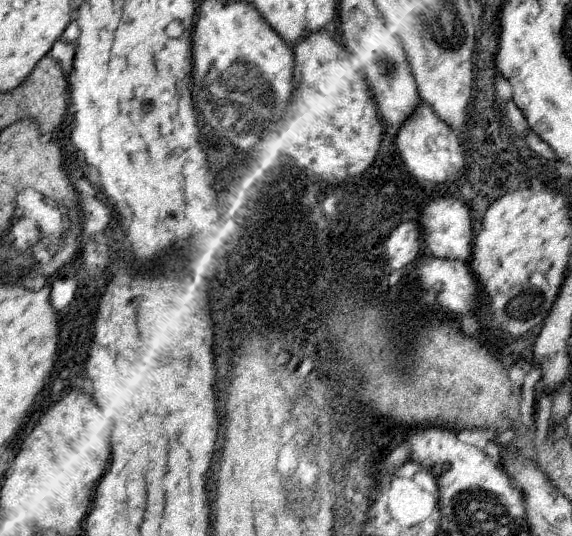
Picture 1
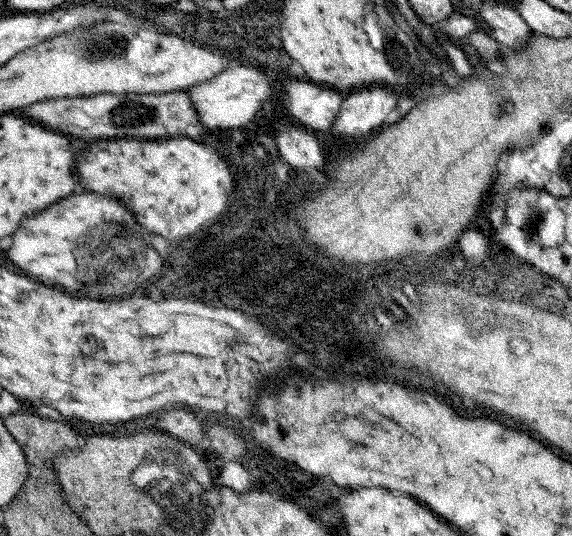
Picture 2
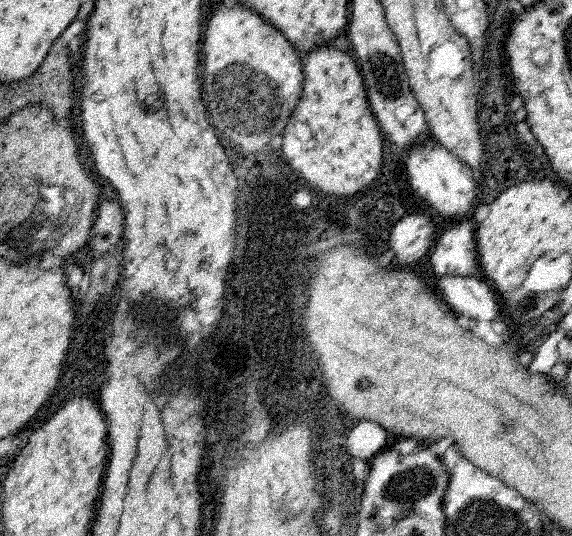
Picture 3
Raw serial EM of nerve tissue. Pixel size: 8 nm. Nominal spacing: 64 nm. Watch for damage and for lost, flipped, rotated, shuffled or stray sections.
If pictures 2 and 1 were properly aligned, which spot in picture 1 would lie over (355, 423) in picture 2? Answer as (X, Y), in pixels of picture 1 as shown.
(162, 375)

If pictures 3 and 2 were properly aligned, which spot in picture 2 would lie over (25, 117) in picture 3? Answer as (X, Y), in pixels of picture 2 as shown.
(62, 470)

